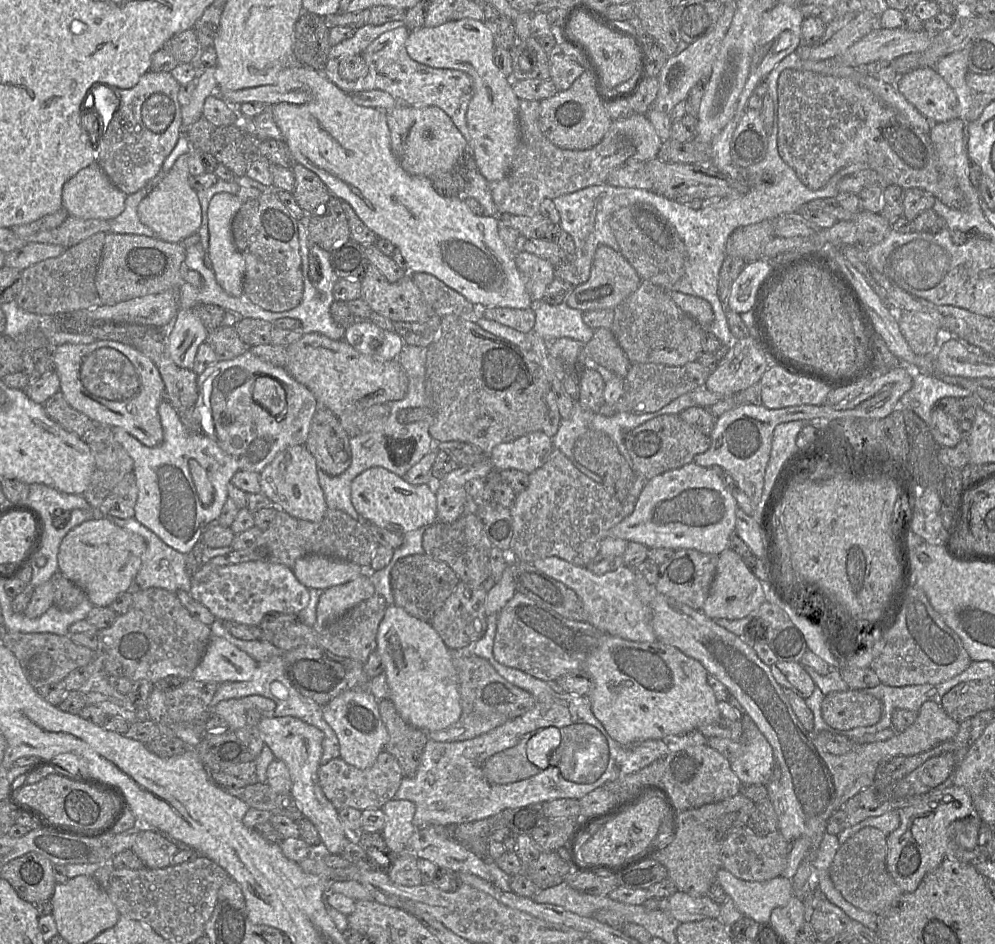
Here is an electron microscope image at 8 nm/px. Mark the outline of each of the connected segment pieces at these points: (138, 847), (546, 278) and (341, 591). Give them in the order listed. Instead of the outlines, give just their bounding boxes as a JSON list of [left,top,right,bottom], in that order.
[[131,829,178,869],[515,251,555,303],[314,571,375,633]]

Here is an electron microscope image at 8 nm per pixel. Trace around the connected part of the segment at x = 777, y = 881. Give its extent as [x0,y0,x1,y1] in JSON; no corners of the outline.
[715,868,794,923]

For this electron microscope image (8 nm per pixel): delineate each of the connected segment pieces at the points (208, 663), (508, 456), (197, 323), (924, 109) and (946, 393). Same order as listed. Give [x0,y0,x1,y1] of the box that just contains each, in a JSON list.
[[191,635,257,682],[436,430,554,487],[165,309,209,369],[895,68,958,123],[894,371,970,426]]

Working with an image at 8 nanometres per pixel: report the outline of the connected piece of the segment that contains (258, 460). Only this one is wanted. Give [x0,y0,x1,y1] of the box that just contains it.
[195,347,317,474]

